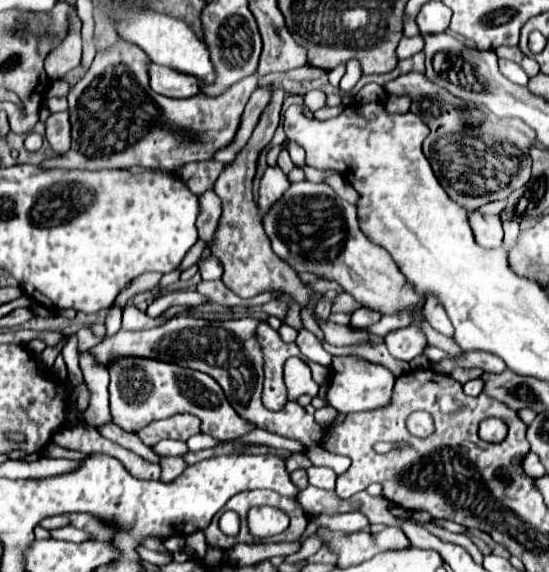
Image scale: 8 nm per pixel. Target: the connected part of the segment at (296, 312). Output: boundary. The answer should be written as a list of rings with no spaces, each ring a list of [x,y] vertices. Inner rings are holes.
[[[290,301],[287,302],[287,306],[288,306],[288,312],[284,323],[295,328],[297,331],[301,331],[303,329],[303,324],[300,317],[301,308],[299,304]]]

